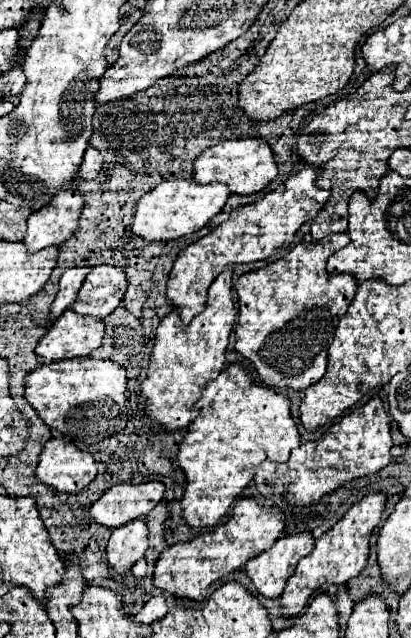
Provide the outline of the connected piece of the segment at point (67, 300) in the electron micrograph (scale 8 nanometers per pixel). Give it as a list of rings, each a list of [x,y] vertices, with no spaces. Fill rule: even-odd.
[[[68,268],[62,278],[60,278],[60,290],[58,290],[58,296],[56,300],[52,302],[52,308],[50,308],[50,316],[46,320],[46,326],[50,326],[64,310],[72,308],[72,304],[76,302],[76,296],[78,296],[78,290],[82,288],[82,282],[86,278],[86,274],[90,272],[90,268]]]

